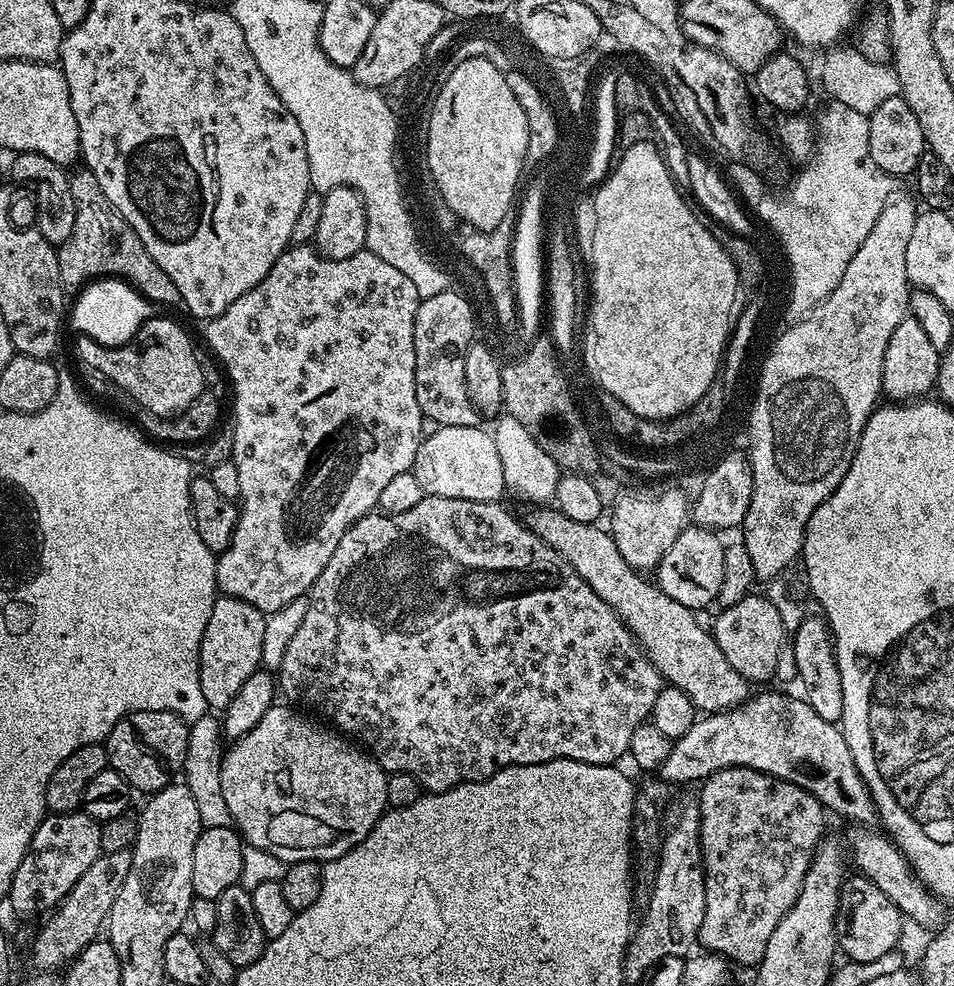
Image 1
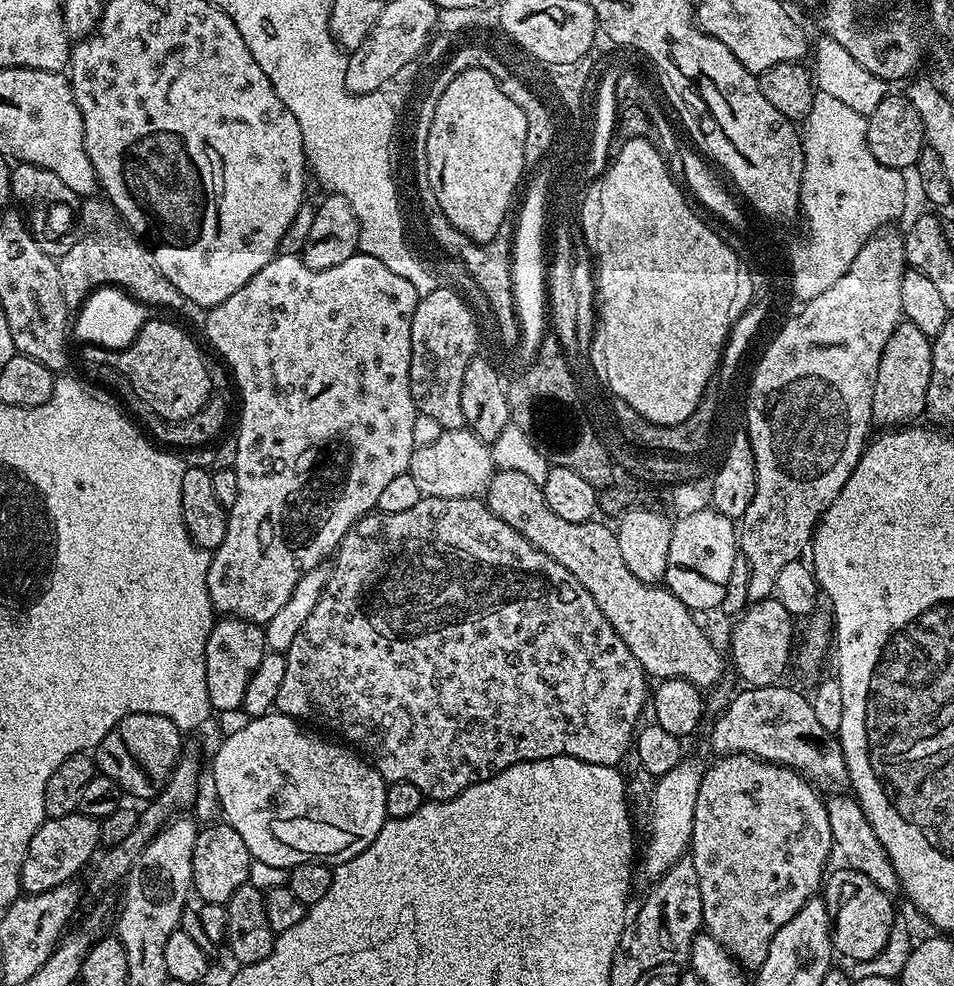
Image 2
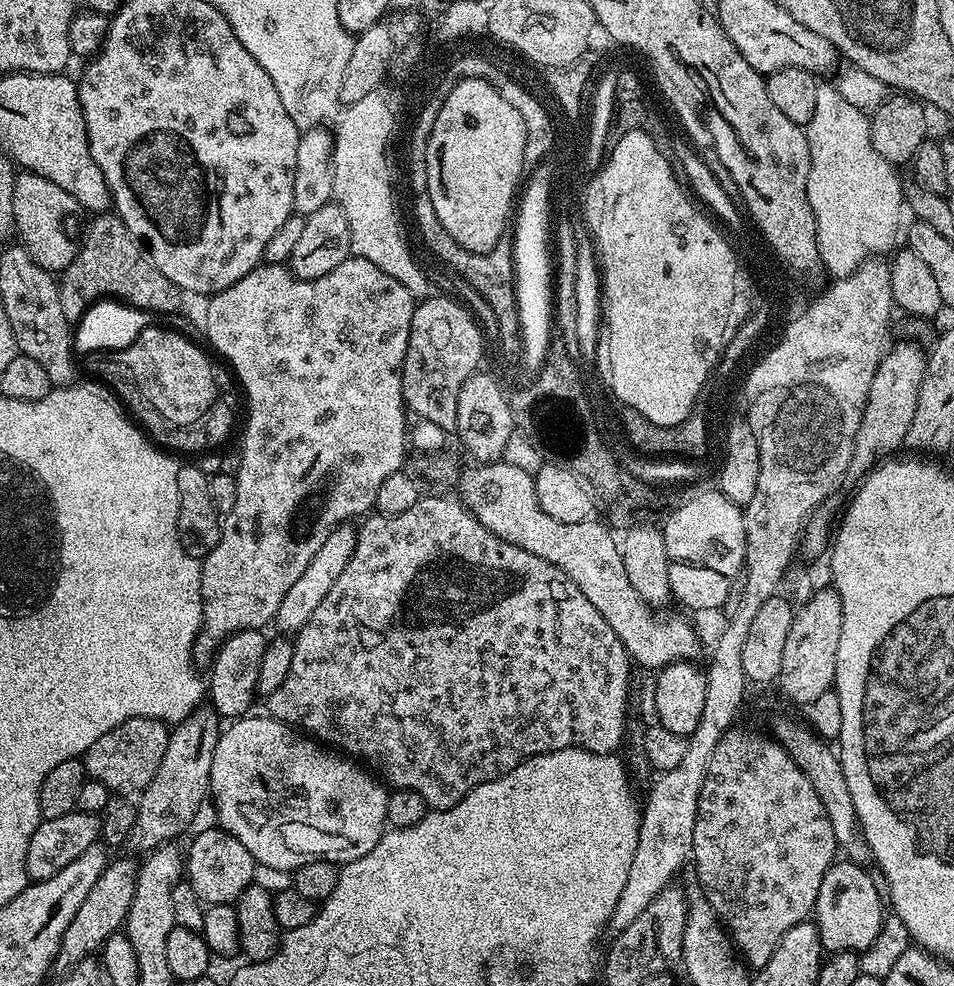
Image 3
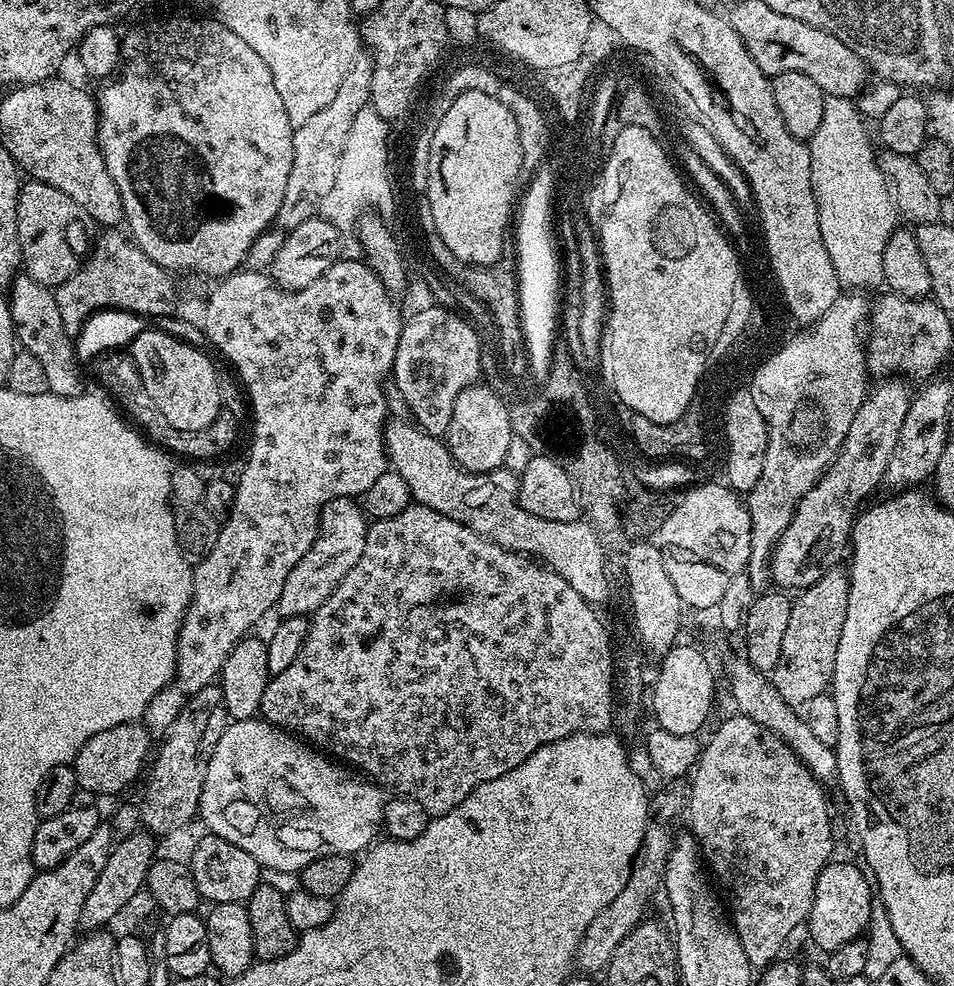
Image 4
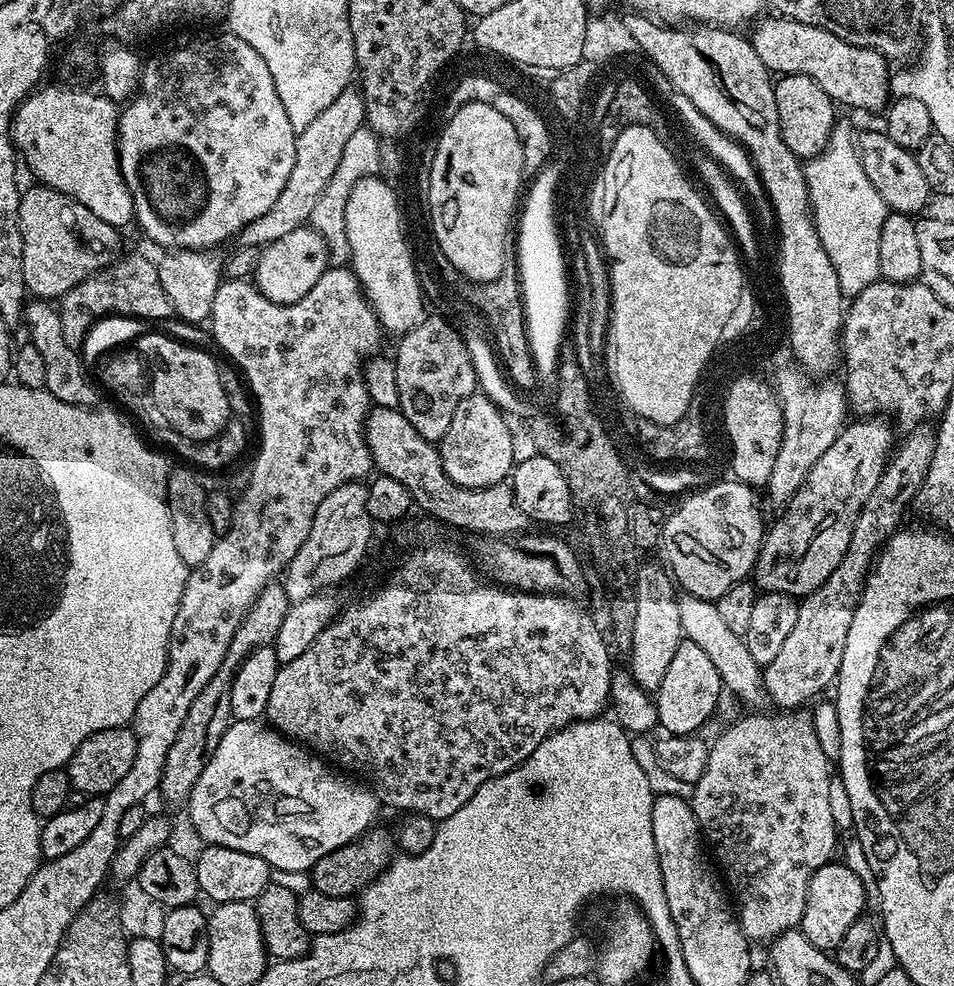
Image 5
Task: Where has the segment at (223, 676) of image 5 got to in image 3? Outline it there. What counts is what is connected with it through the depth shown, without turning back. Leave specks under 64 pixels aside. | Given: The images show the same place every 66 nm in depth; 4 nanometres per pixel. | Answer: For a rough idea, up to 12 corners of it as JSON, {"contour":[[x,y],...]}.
{"contour":[[197,708],[169,731],[138,796],[129,853],[163,848],[210,796],[221,717]]}

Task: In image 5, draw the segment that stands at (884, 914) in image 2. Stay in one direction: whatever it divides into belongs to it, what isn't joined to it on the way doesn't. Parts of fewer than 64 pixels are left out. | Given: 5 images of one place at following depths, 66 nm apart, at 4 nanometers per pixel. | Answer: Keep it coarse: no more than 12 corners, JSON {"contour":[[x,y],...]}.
{"contour":[[843,862],[810,878],[798,927],[831,953],[861,919],[863,884]]}

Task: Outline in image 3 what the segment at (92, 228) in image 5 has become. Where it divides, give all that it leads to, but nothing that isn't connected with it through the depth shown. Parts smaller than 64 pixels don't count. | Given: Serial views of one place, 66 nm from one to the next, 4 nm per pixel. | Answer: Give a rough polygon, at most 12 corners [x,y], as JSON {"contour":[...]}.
{"contour":[[17,171],[14,232],[47,272],[76,256],[64,215],[76,199]]}

